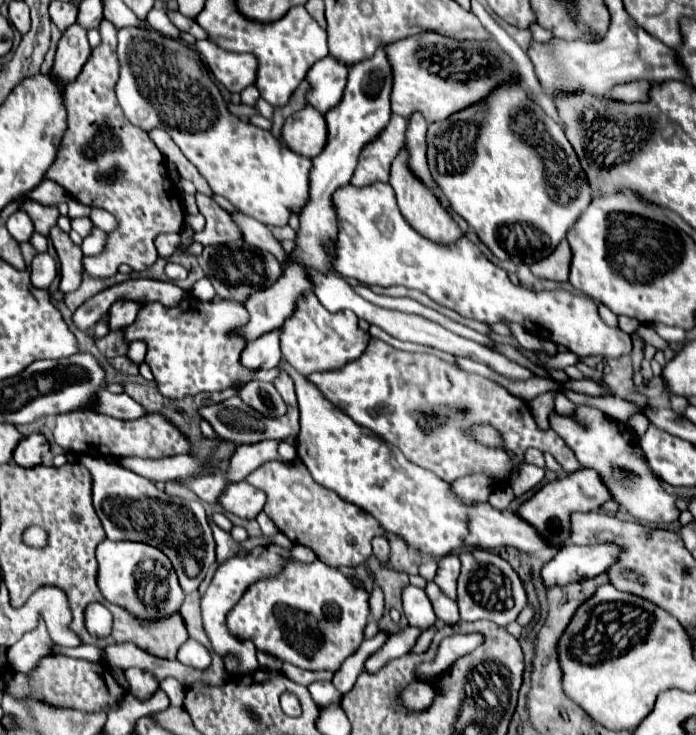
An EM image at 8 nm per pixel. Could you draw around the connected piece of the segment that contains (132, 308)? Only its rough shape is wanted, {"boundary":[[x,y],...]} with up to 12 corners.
{"boundary":[[115,301],[109,327],[121,329],[135,321],[143,305]]}

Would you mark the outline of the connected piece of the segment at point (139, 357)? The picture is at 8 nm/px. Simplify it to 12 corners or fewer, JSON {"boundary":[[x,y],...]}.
{"boundary":[[133,341],[127,357],[141,365],[147,351],[145,343]]}

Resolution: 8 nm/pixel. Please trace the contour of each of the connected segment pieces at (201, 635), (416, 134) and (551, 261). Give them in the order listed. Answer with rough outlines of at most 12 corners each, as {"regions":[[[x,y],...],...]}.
{"regions":[[[199,589],[181,605],[189,638],[212,649],[201,619]],[[415,113],[405,149],[411,169],[431,185],[425,159],[427,121]],[[567,239],[547,259],[531,265],[541,279],[567,281]]]}

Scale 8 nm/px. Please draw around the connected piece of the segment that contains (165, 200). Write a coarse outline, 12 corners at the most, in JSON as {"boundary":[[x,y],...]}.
{"boundary":[[117,29],[67,83],[45,179],[115,215],[89,277],[145,271],[183,207],[115,97]]}

